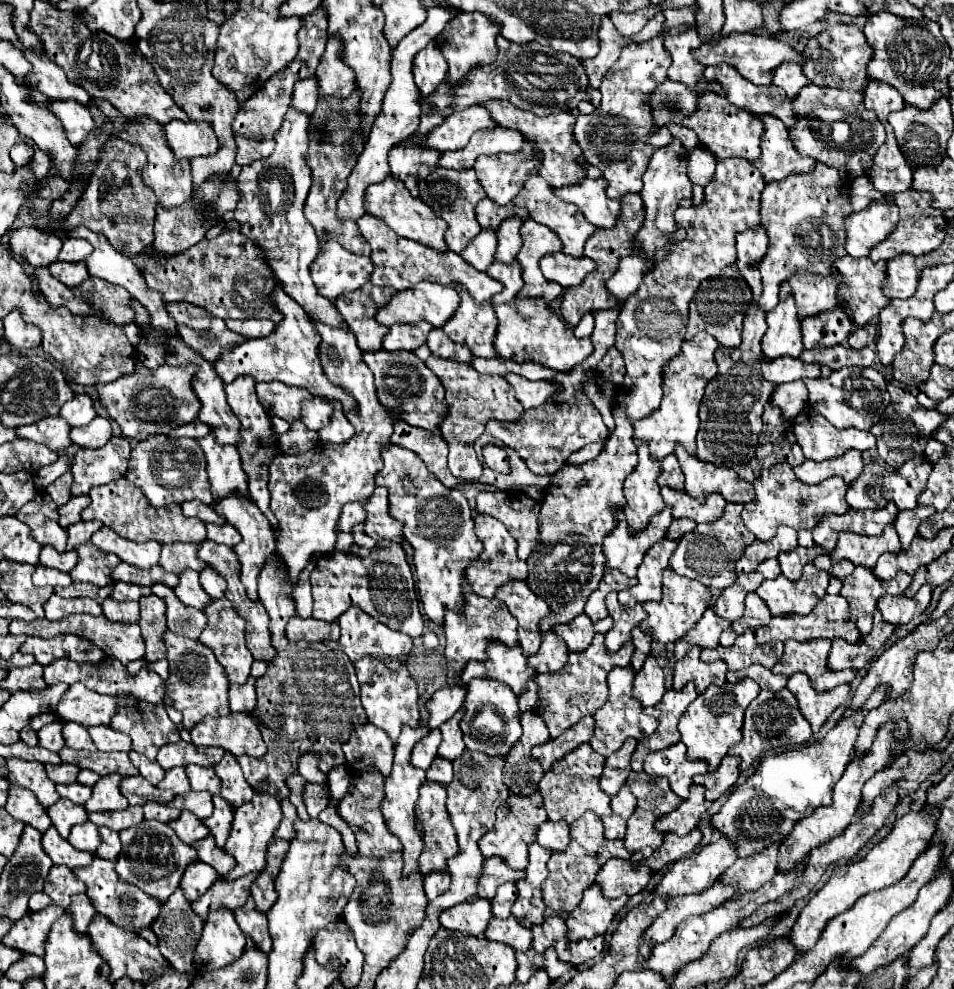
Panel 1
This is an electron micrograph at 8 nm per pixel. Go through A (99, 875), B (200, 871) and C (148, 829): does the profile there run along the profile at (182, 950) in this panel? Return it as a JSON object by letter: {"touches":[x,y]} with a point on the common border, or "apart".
{"A":{"touches":[152,921]},"B":{"touches":[185,896]},"C":{"touches":[170,895]}}

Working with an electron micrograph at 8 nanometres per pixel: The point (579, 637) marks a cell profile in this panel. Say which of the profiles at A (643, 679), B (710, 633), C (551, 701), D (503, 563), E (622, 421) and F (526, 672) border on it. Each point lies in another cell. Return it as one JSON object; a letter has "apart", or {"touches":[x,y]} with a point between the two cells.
{"A":"apart","B":"apart","C":{"touches":[588,645]},"D":"apart","E":{"touches":[567,622]},"F":"apart"}

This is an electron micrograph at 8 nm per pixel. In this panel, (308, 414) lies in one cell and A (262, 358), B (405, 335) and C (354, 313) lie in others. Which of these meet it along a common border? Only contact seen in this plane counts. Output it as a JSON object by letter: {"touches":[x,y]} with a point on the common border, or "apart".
{"A":{"touches":[321,397]},"B":"apart","C":"apart"}

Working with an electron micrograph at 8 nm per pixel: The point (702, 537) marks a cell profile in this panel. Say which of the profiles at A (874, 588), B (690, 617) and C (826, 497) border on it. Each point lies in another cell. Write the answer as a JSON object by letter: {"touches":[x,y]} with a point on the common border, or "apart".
{"A":"apart","B":{"touches":[690,578]},"C":{"touches":[746,526]}}

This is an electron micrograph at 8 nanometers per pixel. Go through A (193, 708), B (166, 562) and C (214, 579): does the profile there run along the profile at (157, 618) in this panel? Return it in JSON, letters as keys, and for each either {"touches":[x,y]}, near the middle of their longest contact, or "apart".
{"A":{"touches":[165,644]},"B":"apart","C":"apart"}

